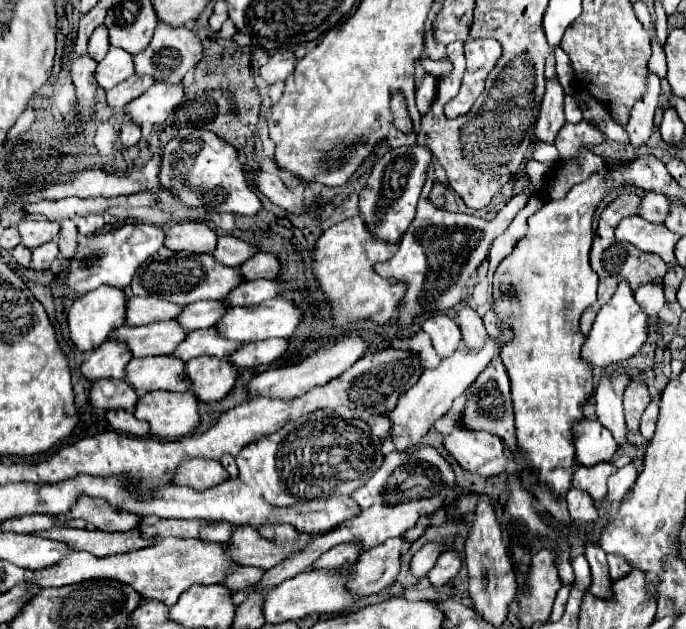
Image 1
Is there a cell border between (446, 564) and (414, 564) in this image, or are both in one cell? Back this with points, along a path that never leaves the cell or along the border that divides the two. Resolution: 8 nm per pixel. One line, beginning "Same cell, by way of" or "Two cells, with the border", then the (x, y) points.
Two cells, with the border (426, 577), (427, 573), (429, 573), (429, 571), (435, 566), (435, 563), (437, 562), (439, 555), (444, 550), (446, 550)

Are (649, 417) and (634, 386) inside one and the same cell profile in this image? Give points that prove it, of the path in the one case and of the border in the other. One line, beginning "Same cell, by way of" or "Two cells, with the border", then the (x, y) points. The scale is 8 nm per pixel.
Two cells, with the border (638, 432), (641, 417), (643, 416), (645, 409), (649, 406), (649, 403), (652, 402), (652, 400)

